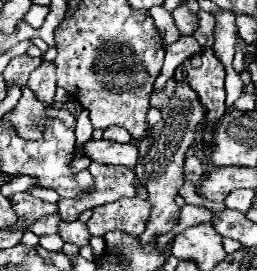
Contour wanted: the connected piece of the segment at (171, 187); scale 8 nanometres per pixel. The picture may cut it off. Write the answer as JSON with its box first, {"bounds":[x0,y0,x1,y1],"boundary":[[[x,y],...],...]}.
{"bounds":[134,83,206,243],"boundary":[[[176,83],[176,95],[172,95],[168,107],[162,107],[160,113],[162,121],[156,127],[150,127],[148,135],[138,141],[138,163],[134,167],[136,179],[142,181],[148,191],[148,201],[152,203],[152,215],[148,219],[146,231],[140,235],[142,243],[148,243],[156,235],[168,233],[178,223],[180,207],[174,203],[174,197],[178,195],[178,189],[184,183],[186,151],[194,145],[200,127],[204,125],[206,109],[200,103],[196,91],[188,87],[188,83]]]}

